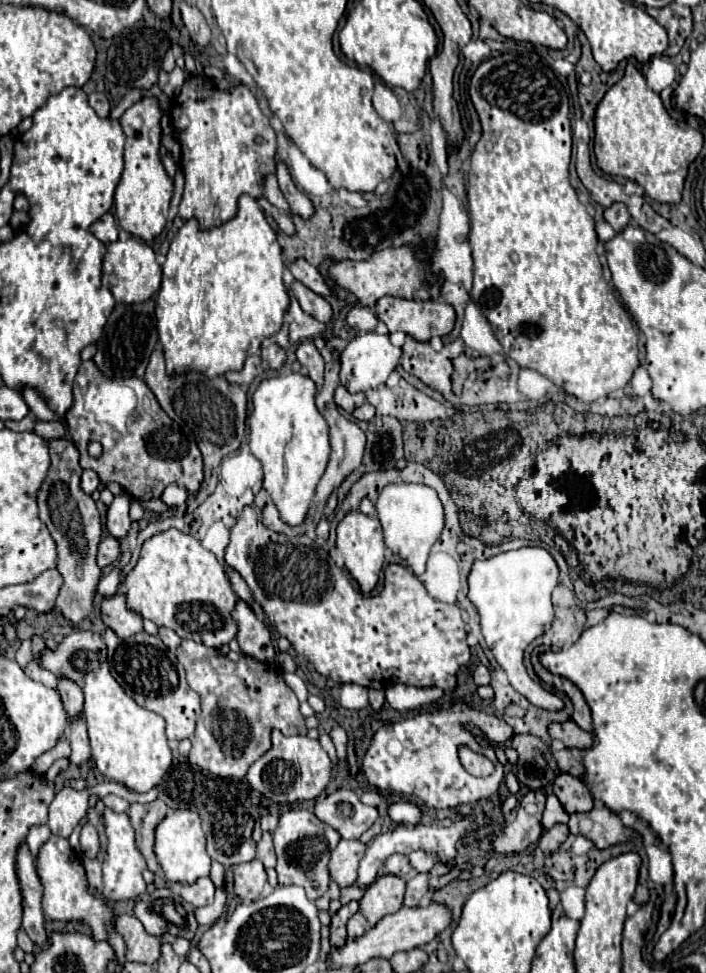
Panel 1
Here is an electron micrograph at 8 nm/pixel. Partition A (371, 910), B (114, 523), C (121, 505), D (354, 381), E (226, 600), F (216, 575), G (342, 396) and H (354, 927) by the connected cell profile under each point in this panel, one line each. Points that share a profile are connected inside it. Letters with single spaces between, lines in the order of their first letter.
A
B C
D
E F
G
H

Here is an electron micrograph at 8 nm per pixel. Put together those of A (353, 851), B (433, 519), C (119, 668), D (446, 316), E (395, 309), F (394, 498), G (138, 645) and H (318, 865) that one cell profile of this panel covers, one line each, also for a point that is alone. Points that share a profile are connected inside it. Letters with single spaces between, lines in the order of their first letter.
A
B F
C G
D E
H

